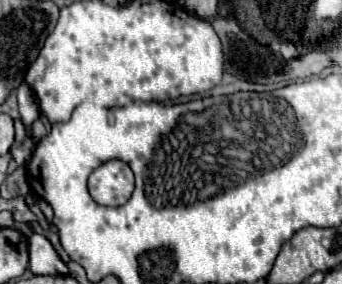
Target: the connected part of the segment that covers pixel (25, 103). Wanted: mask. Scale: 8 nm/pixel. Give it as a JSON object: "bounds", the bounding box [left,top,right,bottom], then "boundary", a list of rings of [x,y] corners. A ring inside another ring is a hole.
{"bounds":[17,83,39,129],"boundary":[[[23,83],[21,89],[17,89],[17,99],[19,99],[19,113],[21,113],[21,121],[27,129],[31,129],[33,121],[39,119],[39,107],[31,95],[31,89]]]}

